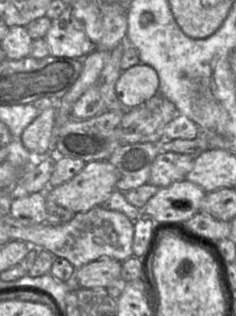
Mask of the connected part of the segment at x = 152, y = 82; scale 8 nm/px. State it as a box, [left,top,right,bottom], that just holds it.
[115,64,159,110]

